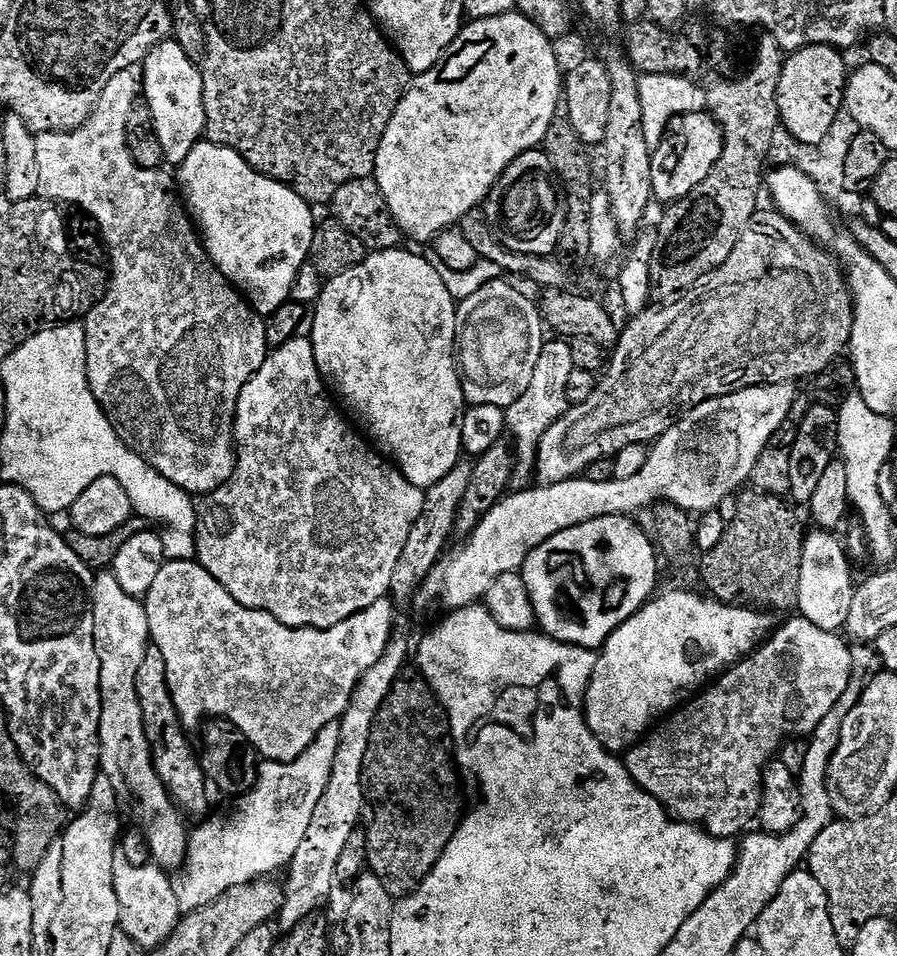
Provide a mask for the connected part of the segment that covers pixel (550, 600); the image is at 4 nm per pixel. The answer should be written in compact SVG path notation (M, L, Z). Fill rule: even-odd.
M627 515L599 516L573 528L552 532L546 542L535 545L524 559L522 575L534 606L539 631L551 640L579 648L603 649L604 643L623 624L653 599L658 551L652 537Z

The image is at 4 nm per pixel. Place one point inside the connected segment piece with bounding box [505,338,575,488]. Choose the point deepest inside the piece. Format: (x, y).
(544, 401)

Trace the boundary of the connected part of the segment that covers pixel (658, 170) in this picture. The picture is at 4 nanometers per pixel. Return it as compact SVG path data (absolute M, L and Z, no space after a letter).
M692 111L685 115L679 124L680 133L677 134L676 140L669 139L666 144L669 164L664 168L660 158L653 159L652 162L652 195L657 201L661 200L664 206L671 206L677 200L686 198L686 194L690 194L694 186L703 182L706 174L714 170L714 162L722 158L724 149L724 130L707 111Z

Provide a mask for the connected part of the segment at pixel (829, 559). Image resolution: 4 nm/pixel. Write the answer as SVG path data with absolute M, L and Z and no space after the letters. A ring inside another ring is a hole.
M812 530L805 535L802 550L802 570L797 590L799 615L814 626L827 632L839 633L845 627L850 613L850 602L854 599L855 587L852 582L850 556L845 545L828 530Z

